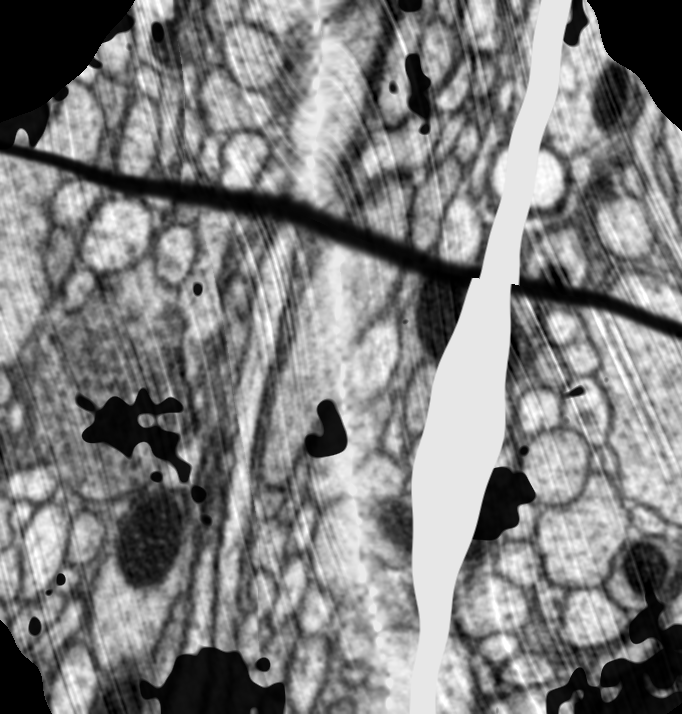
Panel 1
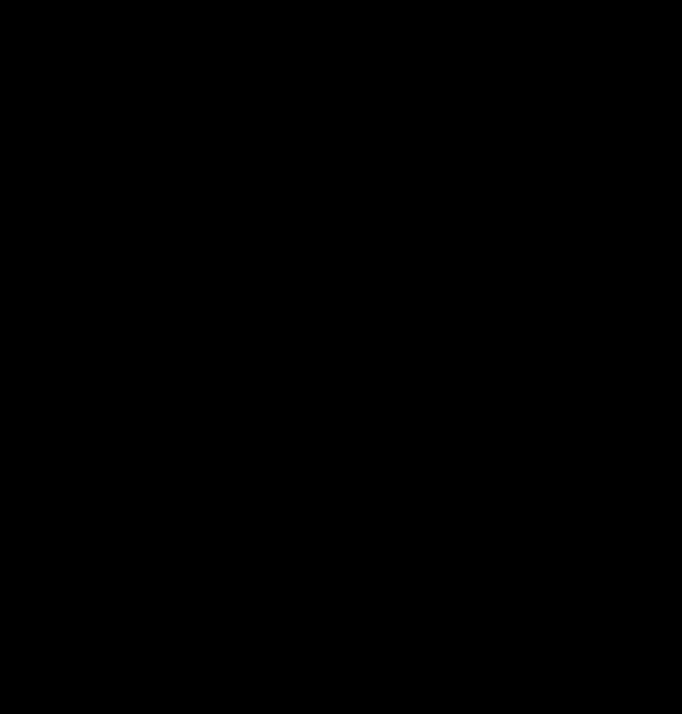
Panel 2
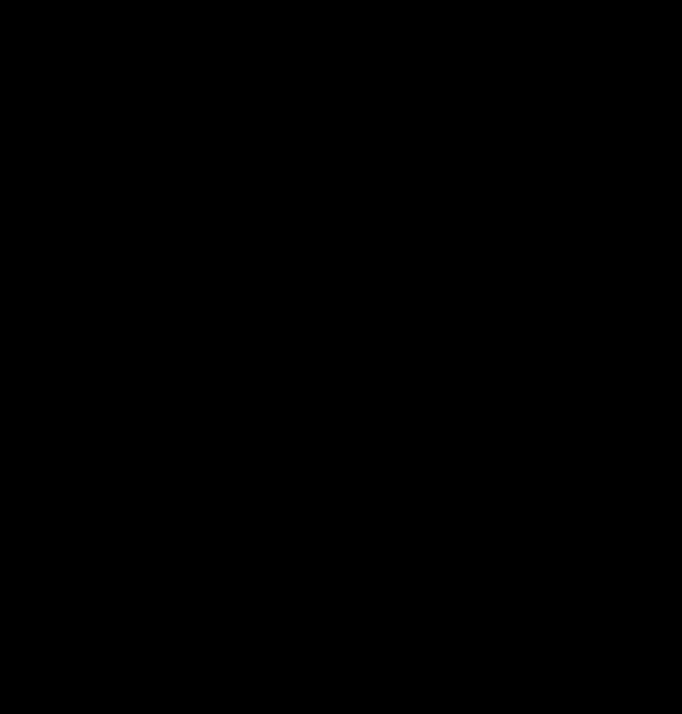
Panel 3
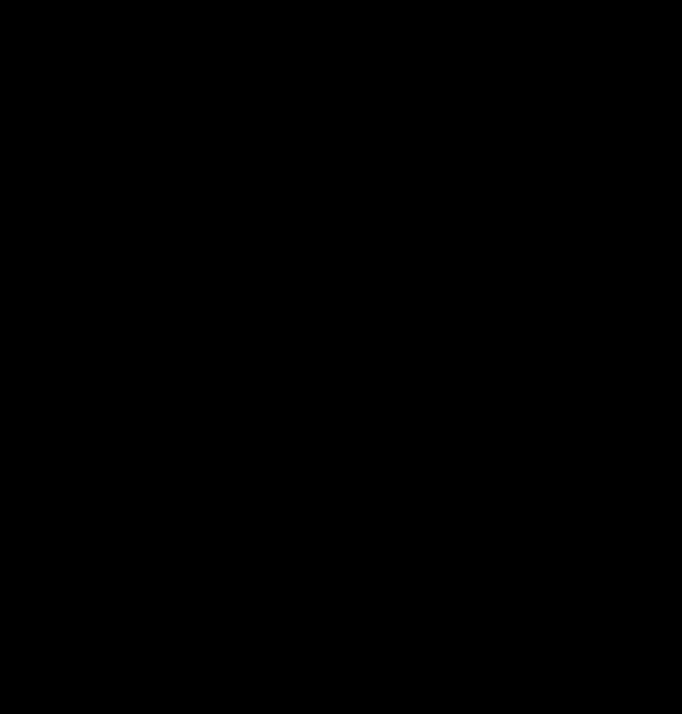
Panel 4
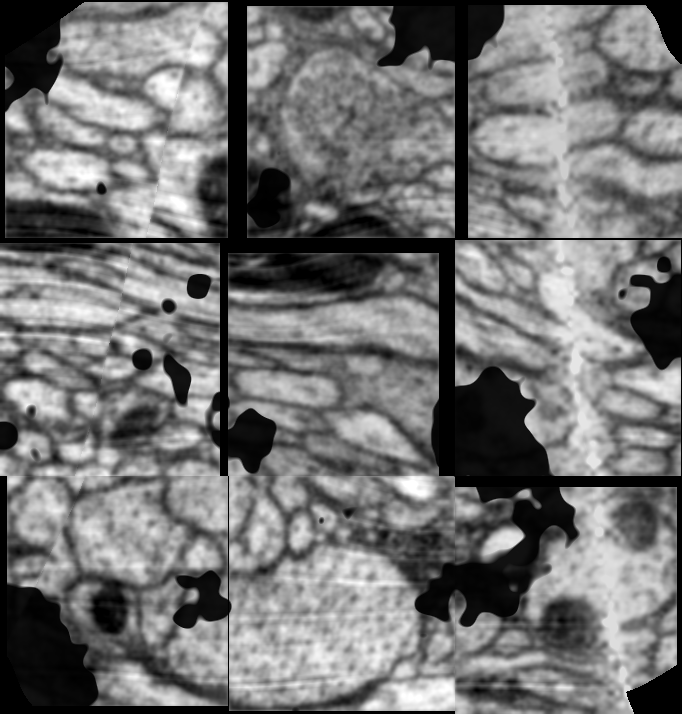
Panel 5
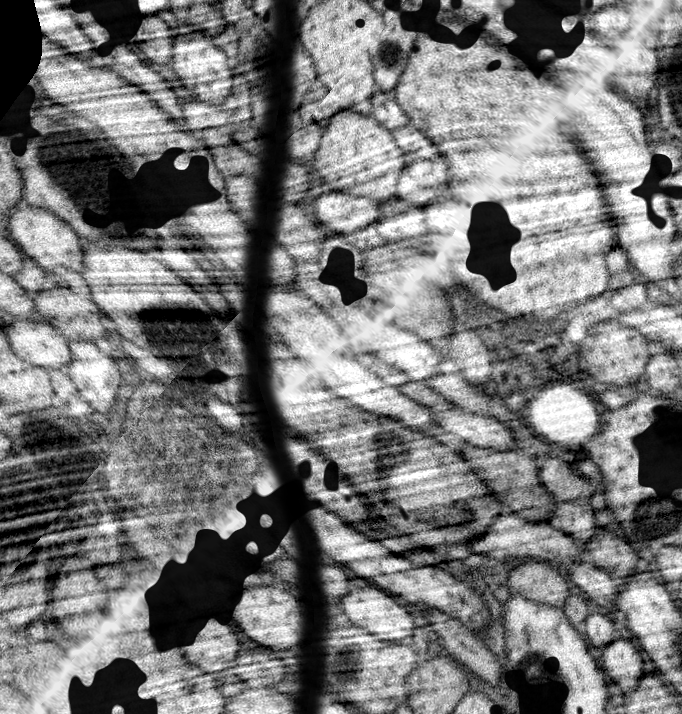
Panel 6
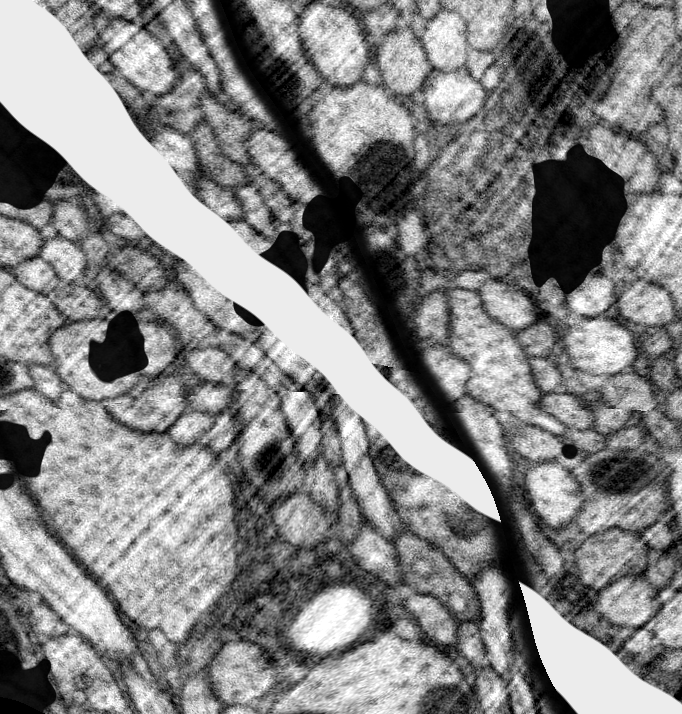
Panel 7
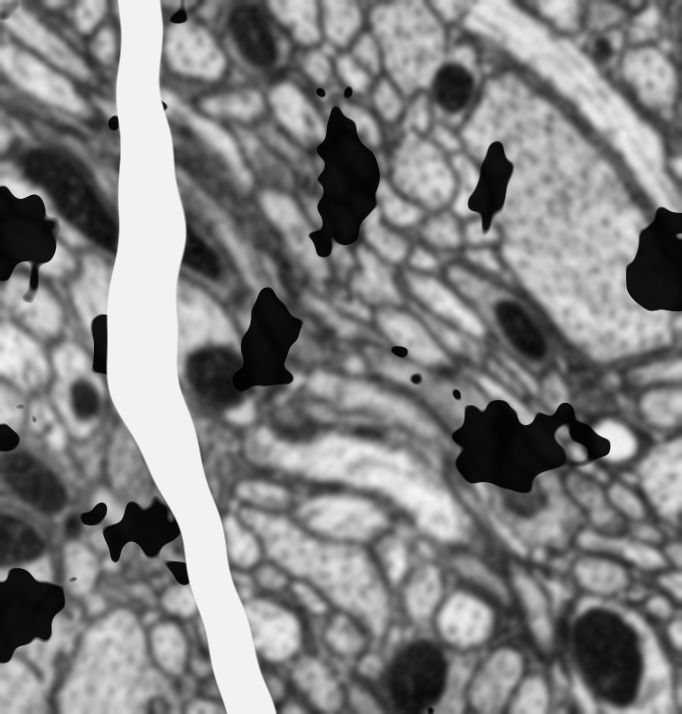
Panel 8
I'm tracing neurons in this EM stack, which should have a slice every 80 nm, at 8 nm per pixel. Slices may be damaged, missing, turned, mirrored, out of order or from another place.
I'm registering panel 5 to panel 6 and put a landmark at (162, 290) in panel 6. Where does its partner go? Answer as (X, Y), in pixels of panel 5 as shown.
(204, 216)

